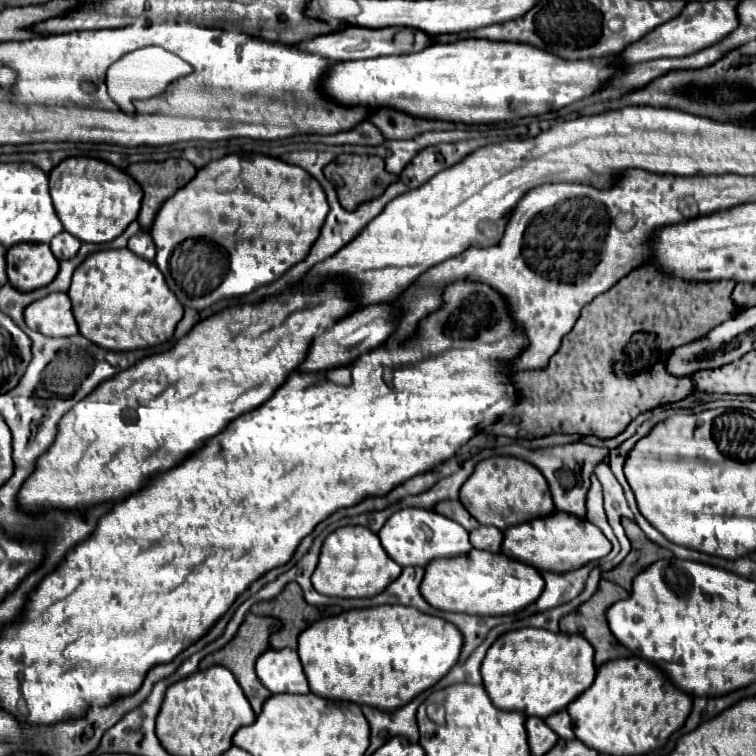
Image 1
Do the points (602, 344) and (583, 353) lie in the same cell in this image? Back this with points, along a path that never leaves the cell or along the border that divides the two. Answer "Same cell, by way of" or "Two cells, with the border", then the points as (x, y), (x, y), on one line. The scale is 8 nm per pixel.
Same cell, by way of (591, 344)

